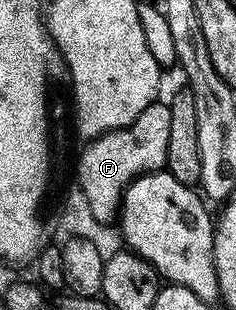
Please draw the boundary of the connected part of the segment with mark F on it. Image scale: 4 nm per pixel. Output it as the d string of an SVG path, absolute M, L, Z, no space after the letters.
M155 103L140 111L136 120L123 129L101 133L85 142L86 150L78 157L76 185L83 189L99 223L109 226L119 216L122 197L136 178L161 170L168 155L168 130L172 115L166 103Z

